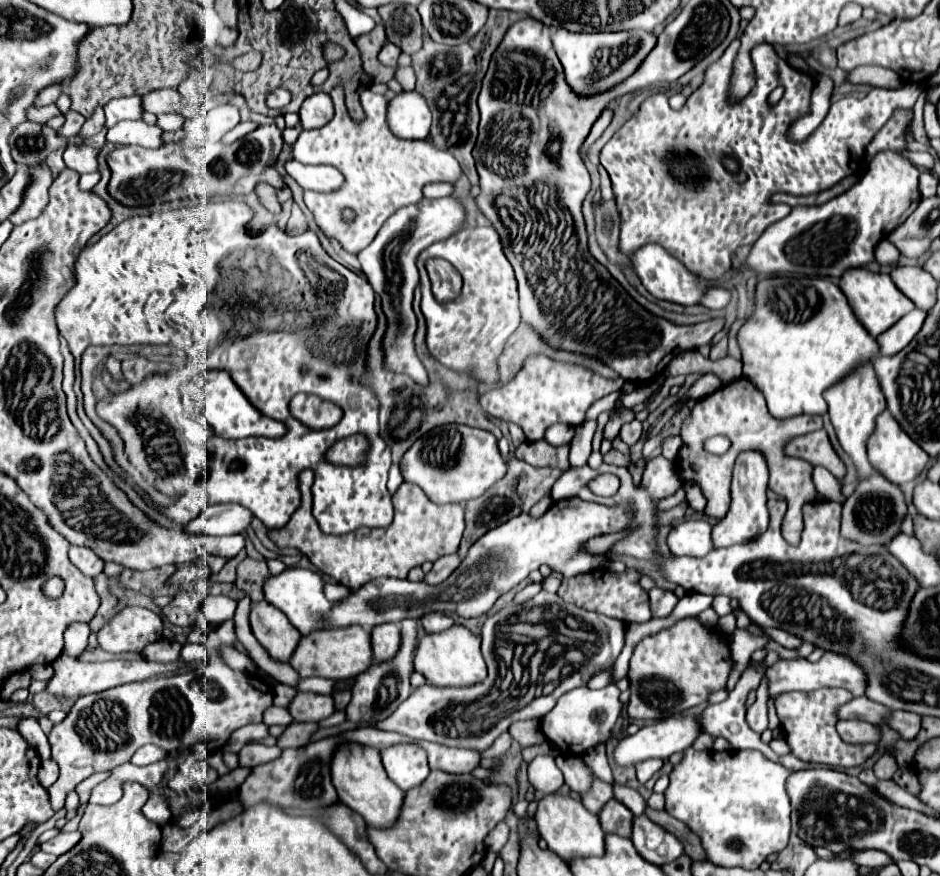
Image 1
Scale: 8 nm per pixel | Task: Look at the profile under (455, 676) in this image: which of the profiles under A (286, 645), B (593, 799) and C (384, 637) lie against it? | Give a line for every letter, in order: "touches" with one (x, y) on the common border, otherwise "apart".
A: apart
B: apart
C: apart

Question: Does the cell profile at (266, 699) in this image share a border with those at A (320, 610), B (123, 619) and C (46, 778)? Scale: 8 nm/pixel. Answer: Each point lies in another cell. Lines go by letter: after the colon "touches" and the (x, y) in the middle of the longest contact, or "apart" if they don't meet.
A: apart
B: apart
C: touches (59, 771)

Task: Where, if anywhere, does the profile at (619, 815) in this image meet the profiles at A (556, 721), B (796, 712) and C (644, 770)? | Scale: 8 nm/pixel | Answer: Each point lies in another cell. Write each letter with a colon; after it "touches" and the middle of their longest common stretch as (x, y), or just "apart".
A: apart
B: apart
C: apart

